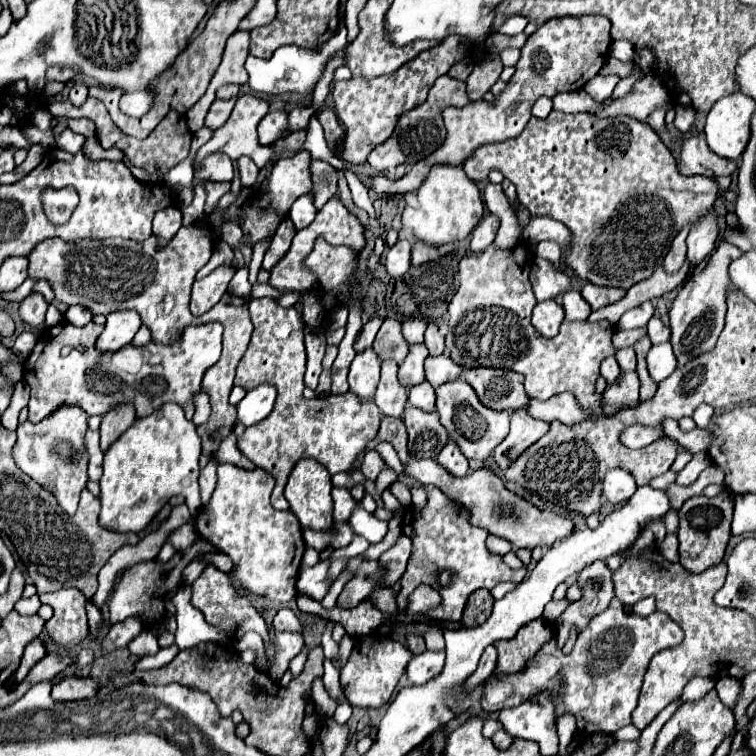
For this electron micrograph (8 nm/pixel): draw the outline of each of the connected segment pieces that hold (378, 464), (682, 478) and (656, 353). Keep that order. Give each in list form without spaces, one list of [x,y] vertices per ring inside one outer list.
[[[371,449],[371,451],[365,453],[365,459],[363,459],[363,463],[361,463],[361,471],[363,471],[363,475],[365,475],[367,479],[377,479],[379,471],[385,469],[385,467],[387,467],[387,465],[381,461],[381,457],[377,455],[375,449]]]
[[[695,453],[693,459],[685,465],[685,469],[679,473],[677,483],[679,485],[691,485],[699,477],[699,473],[709,465],[711,465],[711,459],[709,459],[707,453]]]
[[[671,343],[653,345],[647,355],[647,365],[649,365],[649,375],[653,381],[659,383],[659,381],[667,379],[677,369],[677,359],[673,355]]]

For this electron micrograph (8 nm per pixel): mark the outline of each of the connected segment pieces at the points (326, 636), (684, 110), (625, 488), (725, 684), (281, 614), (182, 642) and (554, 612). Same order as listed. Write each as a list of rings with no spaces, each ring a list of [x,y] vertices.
[[[329,623],[325,633],[323,633],[323,651],[325,651],[327,659],[335,659],[337,657],[337,649],[339,649],[339,645],[331,639],[331,629],[333,629],[333,623]]]
[[[675,105],[675,113],[677,113],[677,117],[675,117],[675,127],[677,127],[679,131],[687,133],[687,131],[693,127],[693,123],[695,123],[695,111],[693,111],[691,107]]]
[[[613,469],[605,475],[605,483],[603,483],[603,495],[607,497],[607,501],[619,505],[625,503],[633,491],[637,491],[637,483],[633,479],[633,475],[629,475],[629,471],[625,469]]]
[[[721,677],[717,679],[717,693],[721,697],[721,701],[733,709],[735,703],[739,701],[739,695],[741,695],[741,679],[731,679],[731,677]]]
[[[279,609],[273,617],[273,631],[301,631],[301,623],[291,609]]]
[[[181,585],[177,593],[173,595],[173,605],[177,609],[177,633],[175,633],[175,645],[179,649],[191,649],[199,643],[223,643],[227,640],[227,634],[220,628],[205,623],[205,617],[197,607],[191,605],[191,587]]]
[[[552,599],[544,608],[543,611],[543,617],[546,618],[546,620],[554,622],[561,613],[566,609],[566,607],[569,605],[569,602],[567,599],[561,599],[561,600],[554,600]]]

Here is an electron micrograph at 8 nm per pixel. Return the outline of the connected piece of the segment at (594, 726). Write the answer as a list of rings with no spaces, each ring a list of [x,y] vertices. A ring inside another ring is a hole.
[[[607,607],[577,635],[577,643],[569,655],[563,655],[555,647],[555,639],[551,639],[533,659],[527,661],[525,671],[491,677],[487,681],[481,707],[487,713],[501,711],[547,689],[555,697],[557,717],[567,711],[573,713],[577,717],[579,733],[615,733],[631,723],[651,657],[663,649],[677,647],[681,639],[681,627],[661,611],[655,611],[649,617],[637,617],[623,609]],[[561,679],[565,679],[565,693],[559,697]]]

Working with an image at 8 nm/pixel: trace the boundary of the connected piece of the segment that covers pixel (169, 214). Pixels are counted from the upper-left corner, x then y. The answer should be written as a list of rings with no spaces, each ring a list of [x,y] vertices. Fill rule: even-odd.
[[[165,207],[155,213],[153,219],[153,233],[159,237],[161,243],[165,243],[169,237],[173,237],[183,223],[183,213],[179,207]]]

